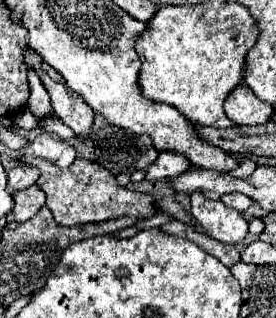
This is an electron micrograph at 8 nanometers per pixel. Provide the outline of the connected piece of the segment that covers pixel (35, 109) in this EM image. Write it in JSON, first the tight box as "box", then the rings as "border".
{"box":[27,67,51,117],"border":[[[29,67],[29,71],[27,71],[27,77],[29,77],[29,87],[31,87],[31,97],[29,97],[27,109],[29,109],[35,117],[49,115],[49,113],[51,113],[51,103],[49,103],[47,89],[43,87],[43,81],[39,81],[39,75],[37,75],[31,67]]]}

